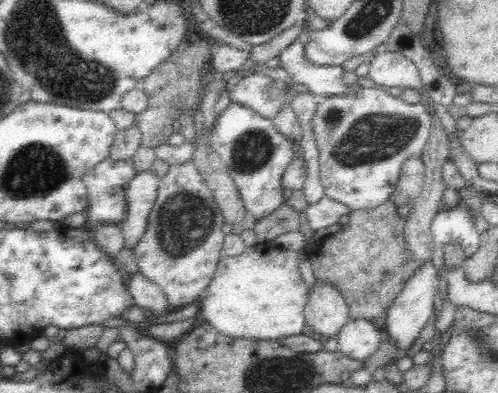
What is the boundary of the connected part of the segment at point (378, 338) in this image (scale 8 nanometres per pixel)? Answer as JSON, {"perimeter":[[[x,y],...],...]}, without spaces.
{"perimeter":[[[363,318],[350,320],[338,332],[338,351],[358,361],[365,361],[378,351],[383,342],[382,329]]]}

